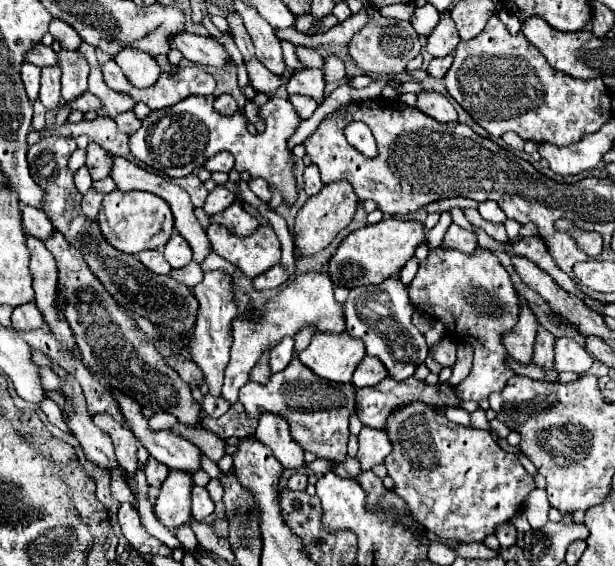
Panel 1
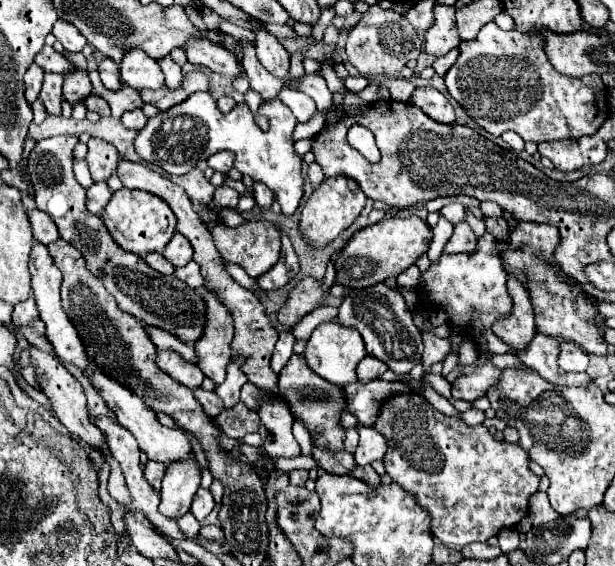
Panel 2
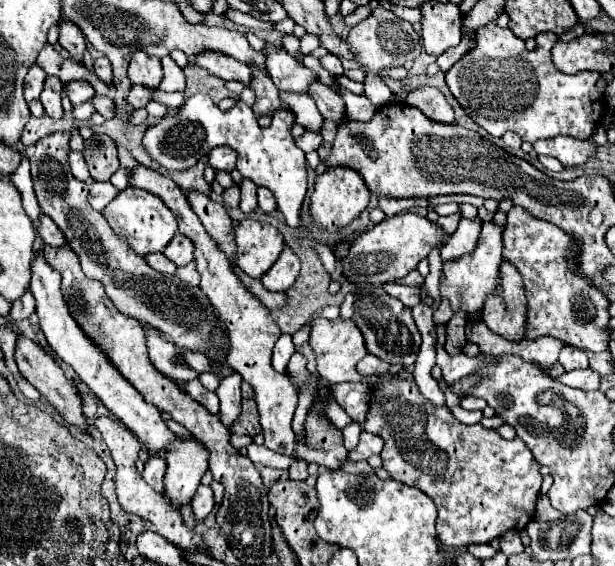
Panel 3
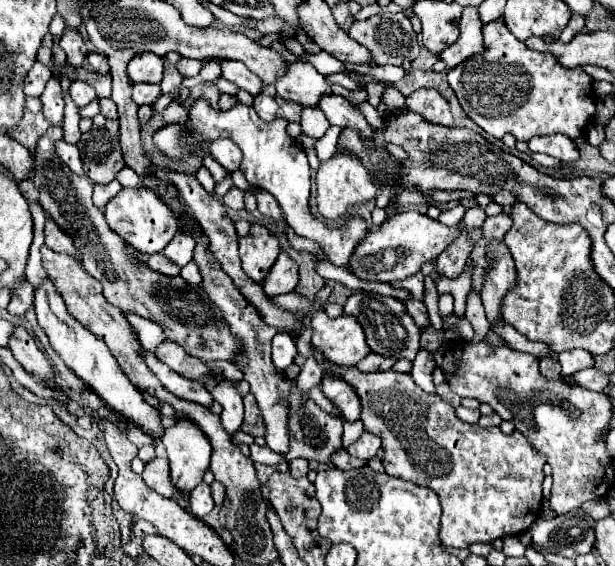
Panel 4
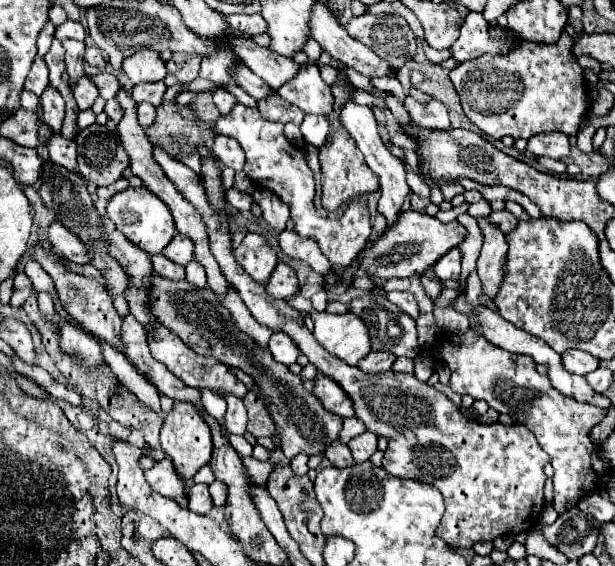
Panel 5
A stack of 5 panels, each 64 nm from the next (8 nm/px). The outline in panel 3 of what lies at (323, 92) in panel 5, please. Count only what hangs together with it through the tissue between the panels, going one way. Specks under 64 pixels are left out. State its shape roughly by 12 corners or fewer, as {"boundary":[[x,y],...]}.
{"boundary":[[272,42],[266,70],[278,90],[306,92],[316,74]]}

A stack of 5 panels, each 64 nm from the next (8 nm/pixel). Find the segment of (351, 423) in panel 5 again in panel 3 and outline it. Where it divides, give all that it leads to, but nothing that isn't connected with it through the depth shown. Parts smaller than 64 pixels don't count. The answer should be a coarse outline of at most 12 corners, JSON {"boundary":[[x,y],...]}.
{"boundary":[[352,422],[342,430],[346,450],[356,448],[360,424]]}

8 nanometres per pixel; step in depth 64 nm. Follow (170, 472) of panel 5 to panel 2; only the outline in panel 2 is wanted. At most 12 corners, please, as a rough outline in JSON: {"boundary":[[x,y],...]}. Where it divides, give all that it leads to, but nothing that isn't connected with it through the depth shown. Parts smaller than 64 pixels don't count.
{"boundary":[[148,460],[144,478],[160,490],[166,466]]}

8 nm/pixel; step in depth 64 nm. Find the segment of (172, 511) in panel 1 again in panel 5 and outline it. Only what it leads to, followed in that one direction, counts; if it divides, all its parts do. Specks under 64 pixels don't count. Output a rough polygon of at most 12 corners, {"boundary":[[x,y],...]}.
{"boundary":[[174,402],[162,450],[190,482],[210,462],[210,428],[194,404]]}

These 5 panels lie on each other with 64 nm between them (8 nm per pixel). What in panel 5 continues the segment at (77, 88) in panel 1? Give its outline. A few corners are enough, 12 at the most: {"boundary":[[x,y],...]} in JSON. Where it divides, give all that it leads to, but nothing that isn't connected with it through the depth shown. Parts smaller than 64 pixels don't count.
{"boundary":[[88,78],[74,88],[80,110],[88,110],[98,98],[98,90]]}

